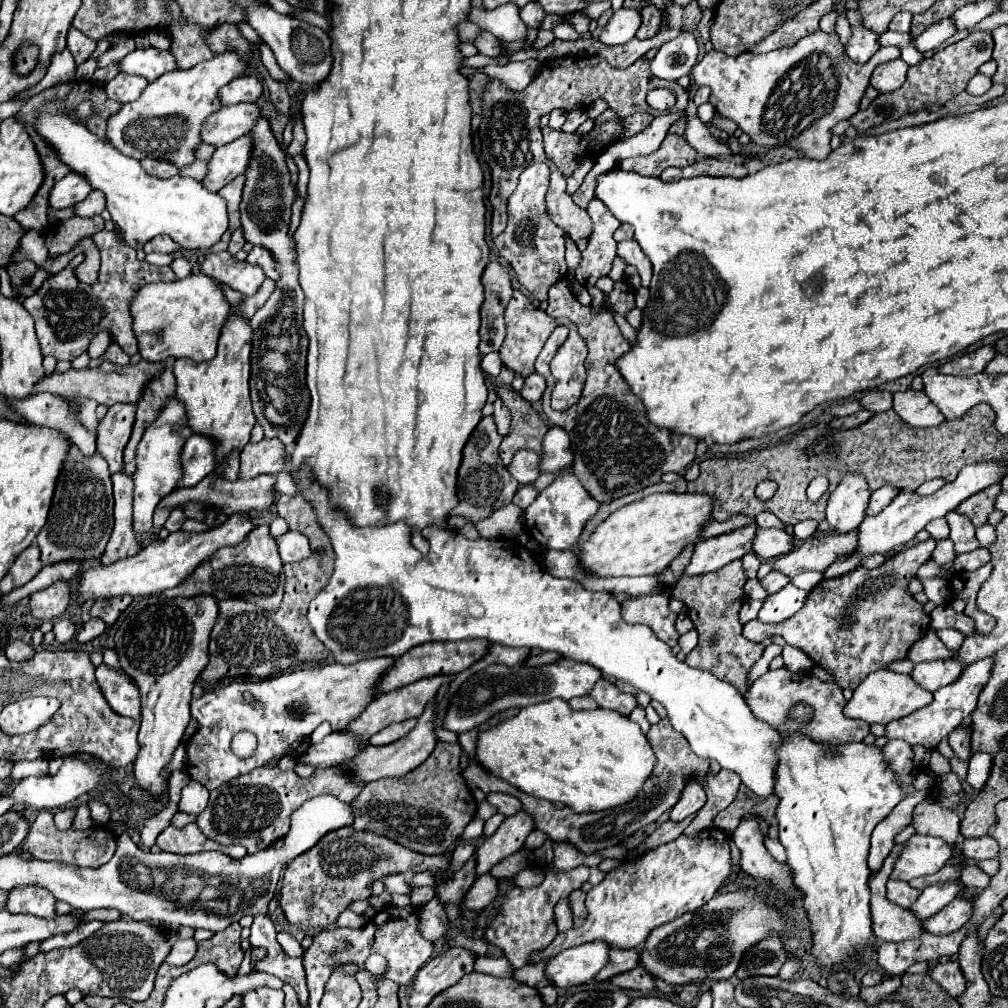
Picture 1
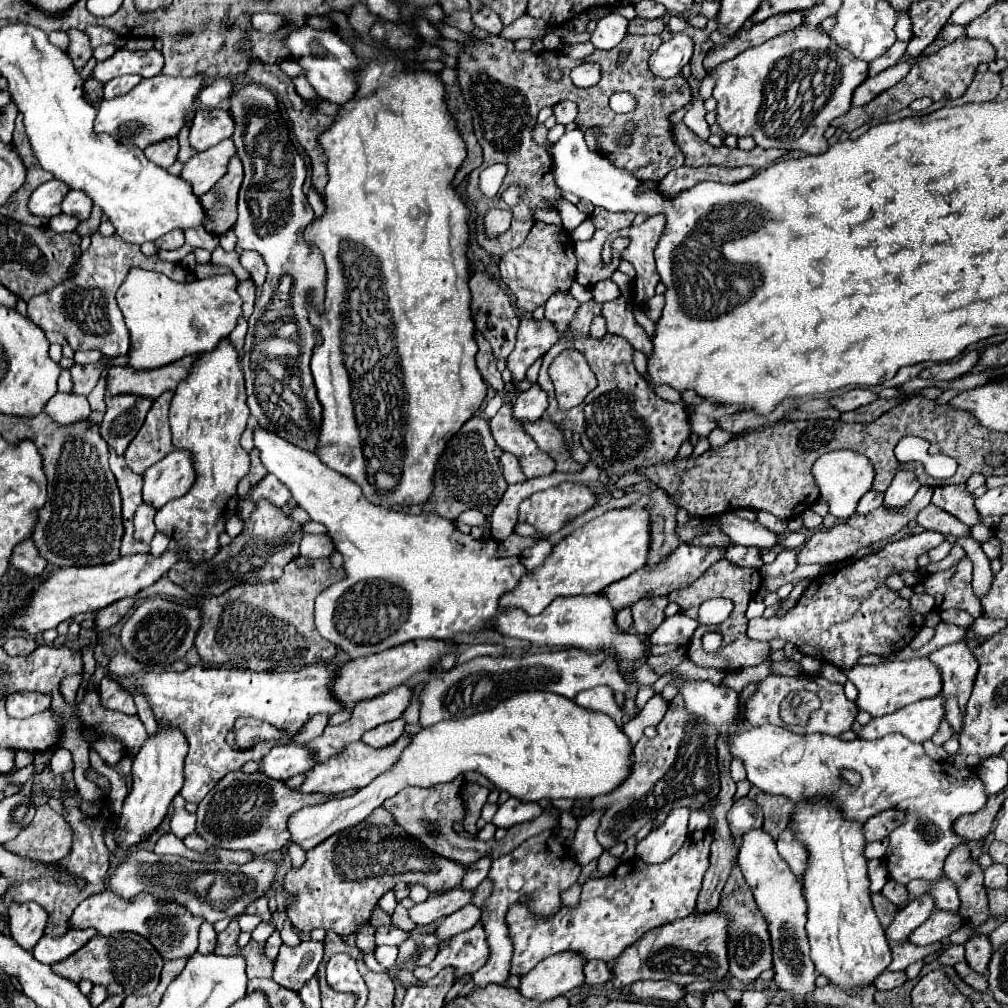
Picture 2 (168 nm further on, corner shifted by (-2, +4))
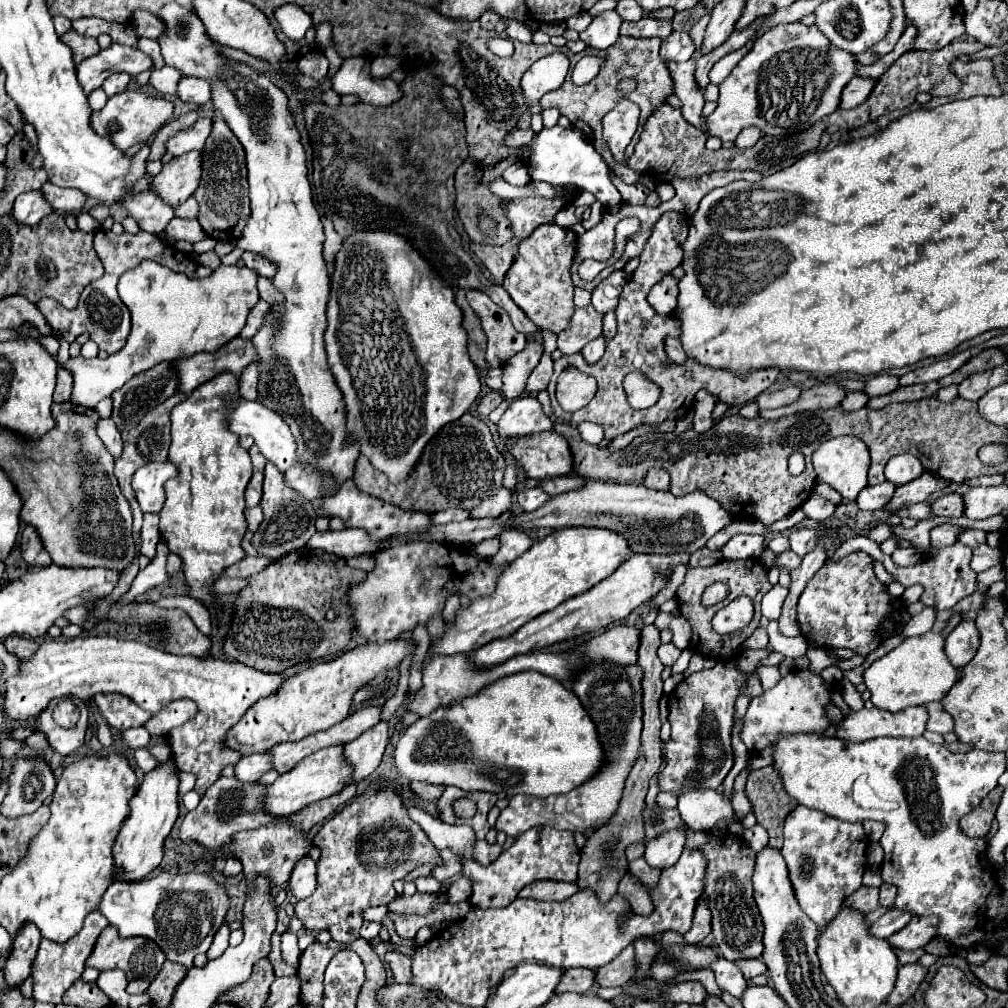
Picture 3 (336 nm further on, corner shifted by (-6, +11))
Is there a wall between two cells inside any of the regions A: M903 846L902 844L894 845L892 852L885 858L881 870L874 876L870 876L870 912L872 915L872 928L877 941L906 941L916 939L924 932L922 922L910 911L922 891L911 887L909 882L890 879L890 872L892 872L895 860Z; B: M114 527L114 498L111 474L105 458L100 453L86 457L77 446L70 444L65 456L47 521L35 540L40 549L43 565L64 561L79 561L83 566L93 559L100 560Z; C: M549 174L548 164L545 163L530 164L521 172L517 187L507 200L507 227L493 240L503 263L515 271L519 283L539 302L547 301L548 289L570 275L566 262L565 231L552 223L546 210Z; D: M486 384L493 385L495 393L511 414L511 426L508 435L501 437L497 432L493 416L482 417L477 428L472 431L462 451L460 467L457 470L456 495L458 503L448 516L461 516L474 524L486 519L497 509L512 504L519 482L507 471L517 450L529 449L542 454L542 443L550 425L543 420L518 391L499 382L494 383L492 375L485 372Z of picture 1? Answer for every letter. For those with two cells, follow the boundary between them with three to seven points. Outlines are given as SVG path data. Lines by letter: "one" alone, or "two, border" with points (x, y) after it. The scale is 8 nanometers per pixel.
A: two, border (889, 877), (885, 883), (885, 895), (898, 906), (909, 909)
B: one
C: one
D: two, border (504, 437), (497, 449), (502, 464), (506, 468)

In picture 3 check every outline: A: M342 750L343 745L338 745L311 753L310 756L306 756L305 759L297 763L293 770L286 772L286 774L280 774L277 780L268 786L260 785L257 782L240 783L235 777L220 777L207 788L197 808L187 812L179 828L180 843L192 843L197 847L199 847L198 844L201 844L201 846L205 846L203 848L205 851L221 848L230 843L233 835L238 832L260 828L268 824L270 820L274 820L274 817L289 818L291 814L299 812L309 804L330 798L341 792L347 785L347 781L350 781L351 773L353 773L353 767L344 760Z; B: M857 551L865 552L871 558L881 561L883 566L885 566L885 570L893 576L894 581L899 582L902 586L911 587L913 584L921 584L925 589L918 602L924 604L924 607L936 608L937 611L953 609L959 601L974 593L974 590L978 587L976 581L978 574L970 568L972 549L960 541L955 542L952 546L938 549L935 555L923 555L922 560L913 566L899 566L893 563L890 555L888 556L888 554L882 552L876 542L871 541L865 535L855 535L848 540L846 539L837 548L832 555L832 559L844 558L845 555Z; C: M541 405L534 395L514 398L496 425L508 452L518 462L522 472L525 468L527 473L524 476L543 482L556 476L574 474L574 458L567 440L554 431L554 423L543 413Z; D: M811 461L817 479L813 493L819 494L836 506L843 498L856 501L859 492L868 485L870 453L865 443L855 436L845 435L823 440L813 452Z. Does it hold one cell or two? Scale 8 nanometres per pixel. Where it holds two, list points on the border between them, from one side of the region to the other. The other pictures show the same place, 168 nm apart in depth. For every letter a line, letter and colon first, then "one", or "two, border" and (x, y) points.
A: two, border (266, 786), (260, 807), (273, 817)
B: one
C: two, border (553, 431), (548, 430), (514, 436), (505, 440)
D: two, border (817, 480), (819, 479), (830, 484), (843, 497)

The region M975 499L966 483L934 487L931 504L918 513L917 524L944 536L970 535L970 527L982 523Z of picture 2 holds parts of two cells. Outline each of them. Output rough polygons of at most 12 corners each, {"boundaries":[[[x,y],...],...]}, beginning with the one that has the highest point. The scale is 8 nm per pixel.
{"boundaries":[[[966,483],[934,487],[931,504],[964,523],[982,523]],[[929,504],[916,521],[944,536],[970,535],[955,516]]]}

